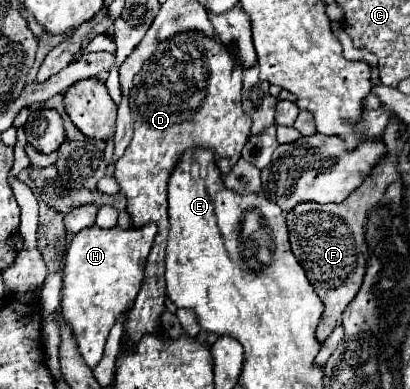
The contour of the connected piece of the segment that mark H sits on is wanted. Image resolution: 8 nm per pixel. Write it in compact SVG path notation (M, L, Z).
M155 224L143 228L85 228L71 238L63 258L63 286L59 312L73 330L77 350L89 368L95 368L103 356L105 340L117 318L131 306L143 284L145 260L157 234Z

